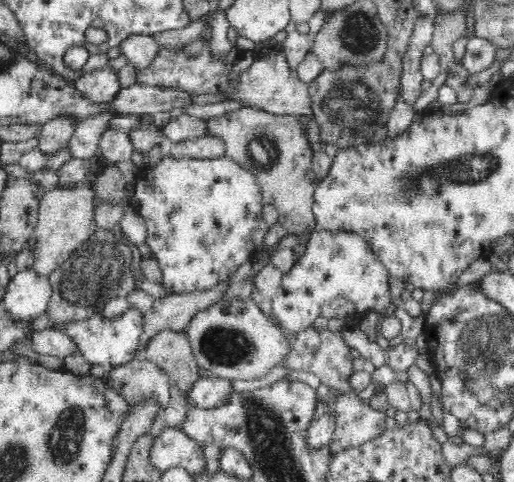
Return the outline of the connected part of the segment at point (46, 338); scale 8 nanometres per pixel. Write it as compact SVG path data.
M46 326L44 330L33 331L29 334L30 350L46 356L65 358L72 351L77 350L71 337L57 326Z

